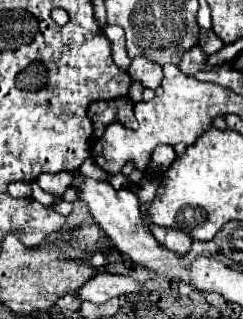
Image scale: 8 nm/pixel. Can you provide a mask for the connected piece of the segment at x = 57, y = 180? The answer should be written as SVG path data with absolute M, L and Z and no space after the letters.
M62 171L62 173L42 173L38 175L36 183L54 195L64 195L64 191L68 189L68 185L72 183L72 171Z

